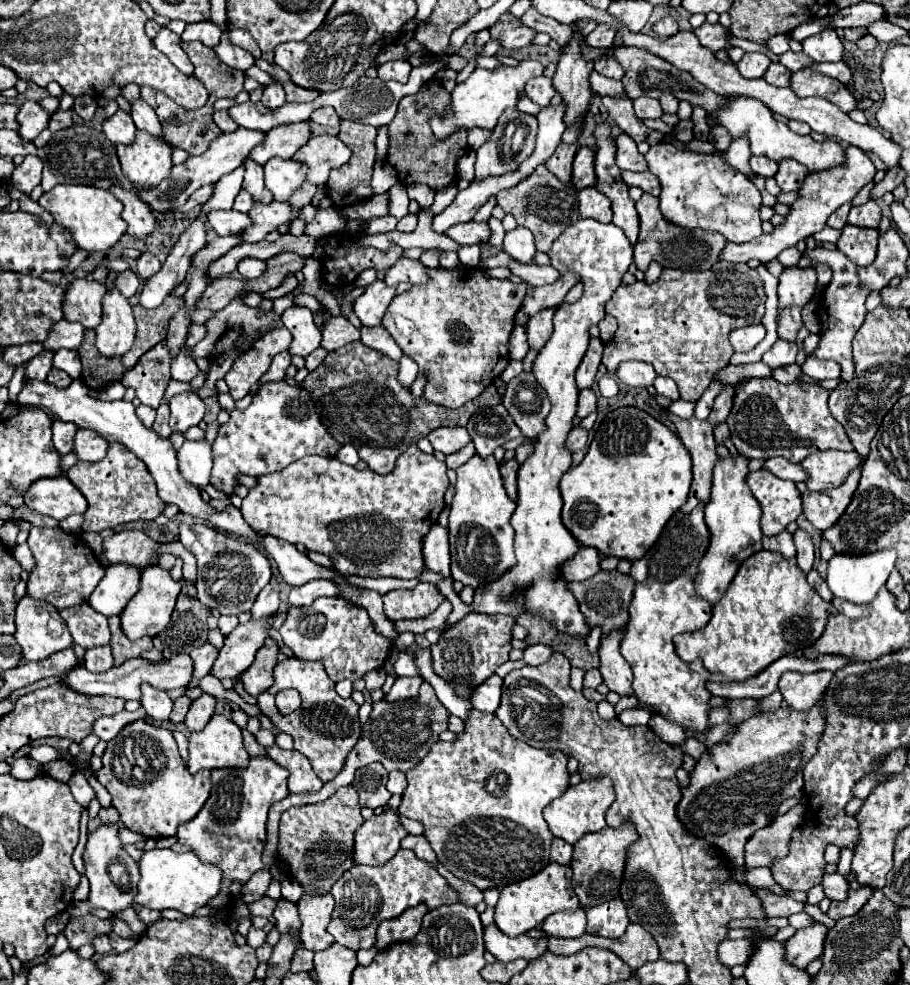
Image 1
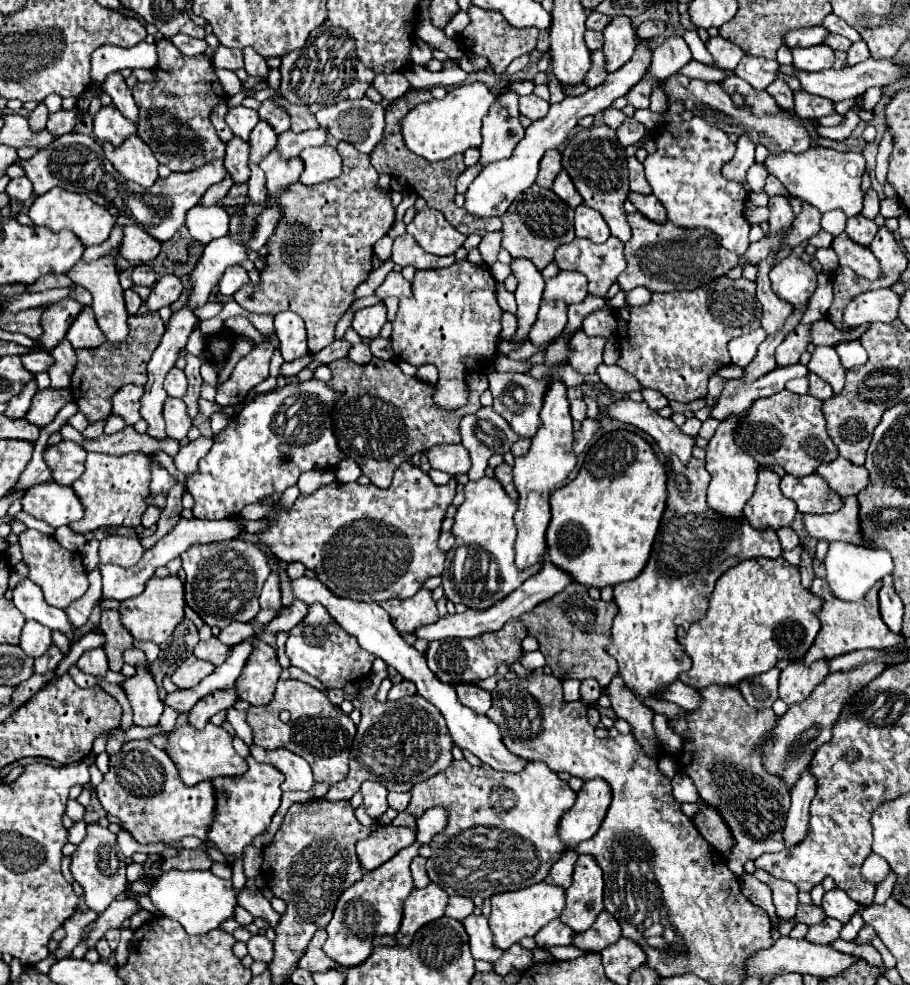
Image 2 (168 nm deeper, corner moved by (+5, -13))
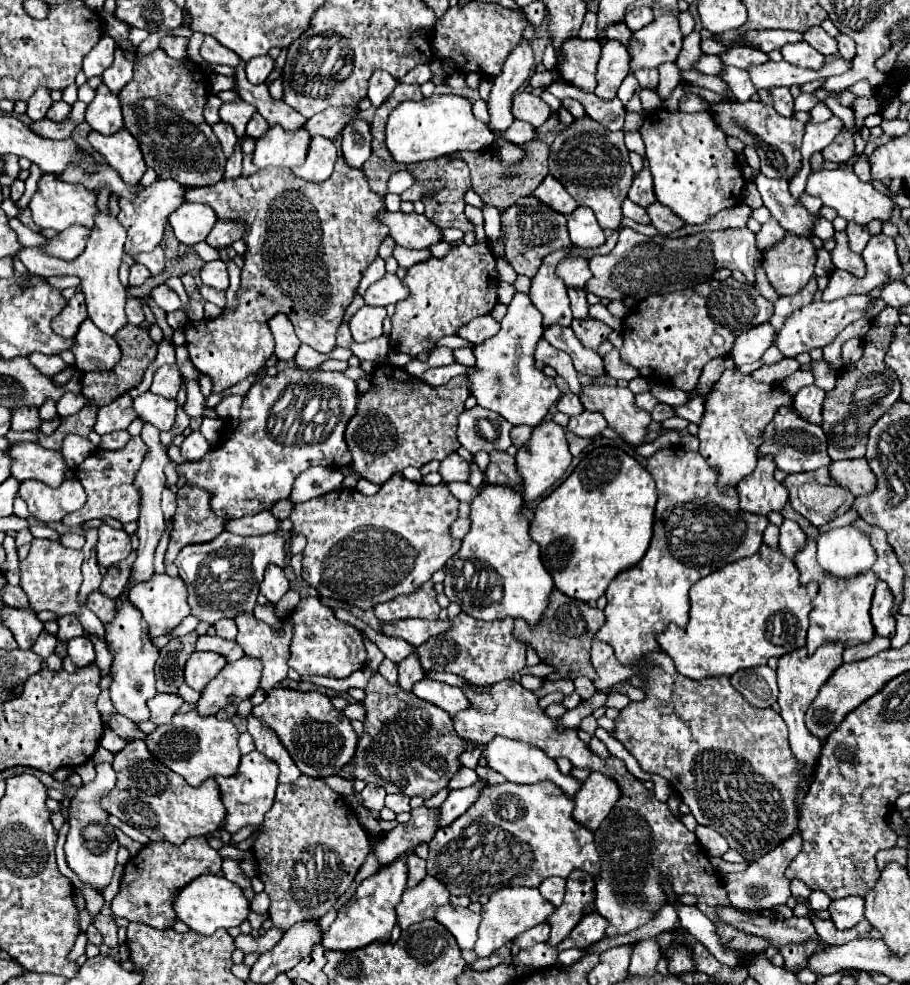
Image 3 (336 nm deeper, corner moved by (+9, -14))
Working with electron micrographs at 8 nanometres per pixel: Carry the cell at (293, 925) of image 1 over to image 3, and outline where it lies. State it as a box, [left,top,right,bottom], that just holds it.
[222,858,254,900]

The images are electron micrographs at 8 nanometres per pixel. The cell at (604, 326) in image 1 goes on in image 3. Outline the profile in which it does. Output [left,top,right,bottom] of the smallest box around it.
[568,288,588,318]

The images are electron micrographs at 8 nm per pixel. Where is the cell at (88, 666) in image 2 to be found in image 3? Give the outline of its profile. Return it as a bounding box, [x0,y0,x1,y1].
[68,636,96,666]

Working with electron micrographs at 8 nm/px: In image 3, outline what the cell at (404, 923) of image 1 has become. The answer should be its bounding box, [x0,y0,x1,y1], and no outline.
[396,876,450,930]

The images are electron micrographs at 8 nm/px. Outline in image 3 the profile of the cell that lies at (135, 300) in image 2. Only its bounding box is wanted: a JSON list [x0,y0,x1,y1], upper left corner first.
[126,298,144,326]

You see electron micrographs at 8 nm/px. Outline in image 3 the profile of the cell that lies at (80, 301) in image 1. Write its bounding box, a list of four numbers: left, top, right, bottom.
[72,320,122,372]

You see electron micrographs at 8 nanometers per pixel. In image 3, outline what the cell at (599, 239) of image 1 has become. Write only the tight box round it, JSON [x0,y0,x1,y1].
[516,422,572,504]

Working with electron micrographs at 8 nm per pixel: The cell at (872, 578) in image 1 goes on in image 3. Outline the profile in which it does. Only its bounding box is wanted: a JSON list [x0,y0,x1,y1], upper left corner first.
[816,526,876,578]

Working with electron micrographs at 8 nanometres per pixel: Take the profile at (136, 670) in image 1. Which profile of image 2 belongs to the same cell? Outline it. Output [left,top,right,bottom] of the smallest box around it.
[172,655,214,689]

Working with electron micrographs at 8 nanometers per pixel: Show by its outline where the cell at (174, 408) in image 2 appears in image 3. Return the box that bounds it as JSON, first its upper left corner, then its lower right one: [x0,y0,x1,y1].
[132,392,176,430]

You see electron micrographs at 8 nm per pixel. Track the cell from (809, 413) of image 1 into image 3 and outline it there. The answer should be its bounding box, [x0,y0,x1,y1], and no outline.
[760,408,832,474]

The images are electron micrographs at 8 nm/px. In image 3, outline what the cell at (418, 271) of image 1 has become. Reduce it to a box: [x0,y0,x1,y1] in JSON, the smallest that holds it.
[364,274,408,306]

